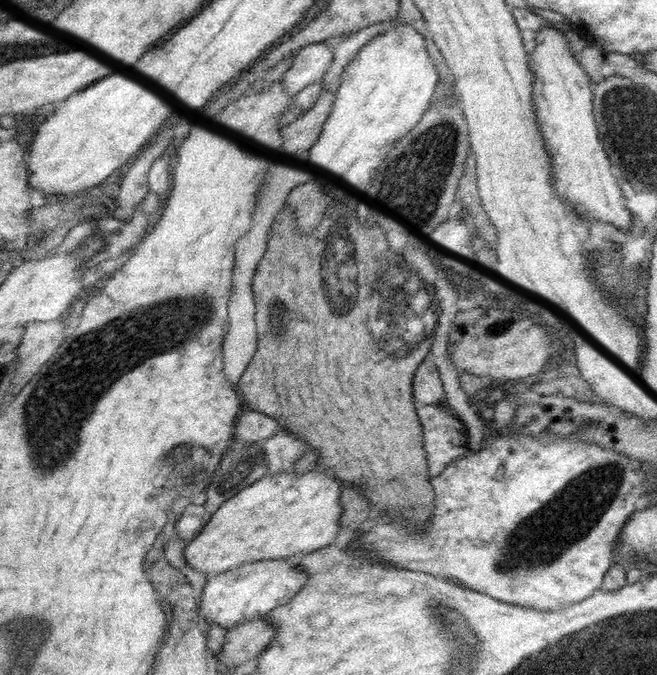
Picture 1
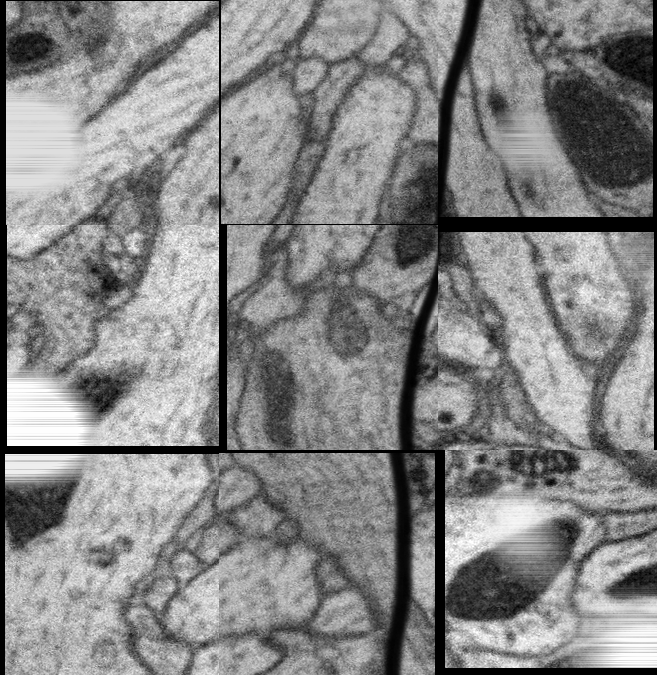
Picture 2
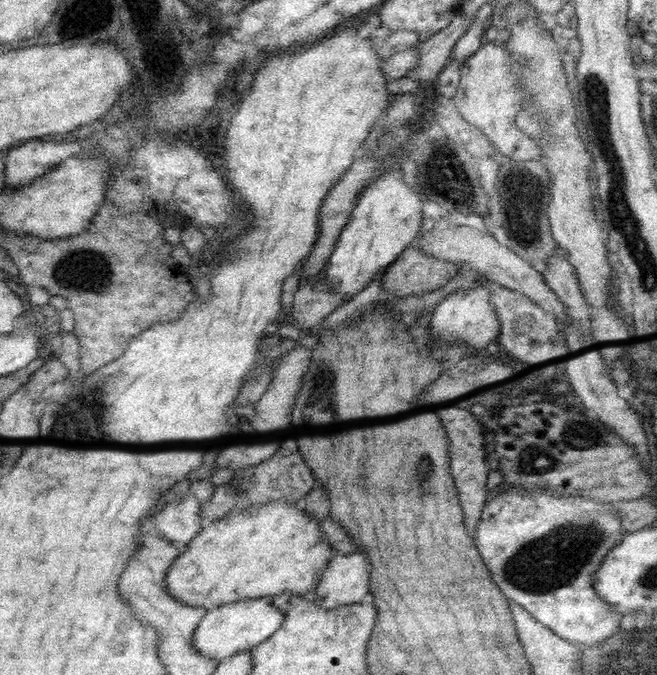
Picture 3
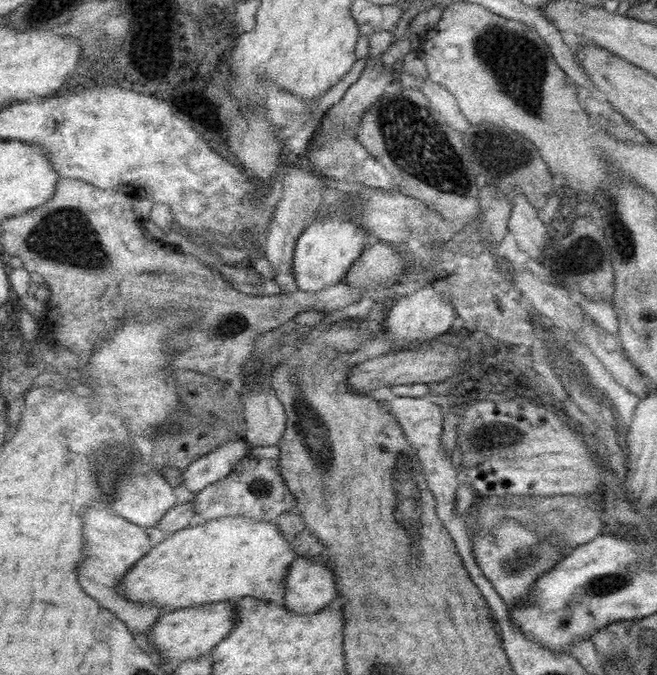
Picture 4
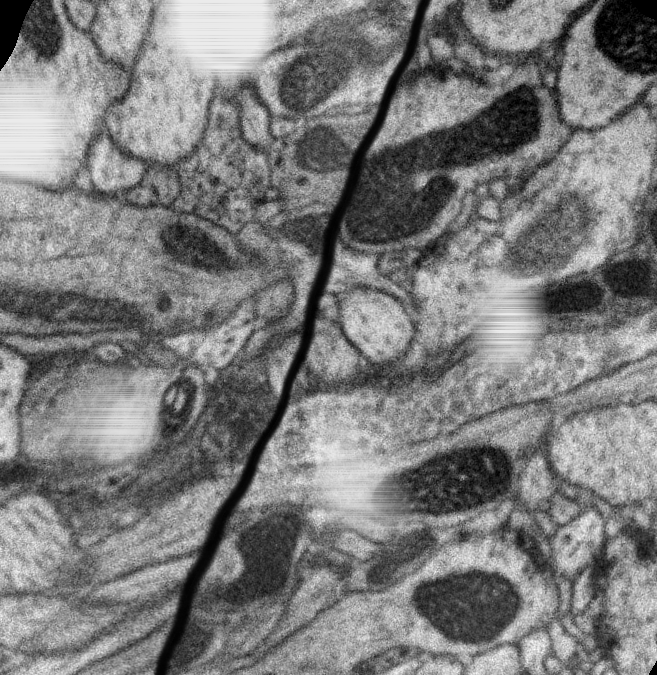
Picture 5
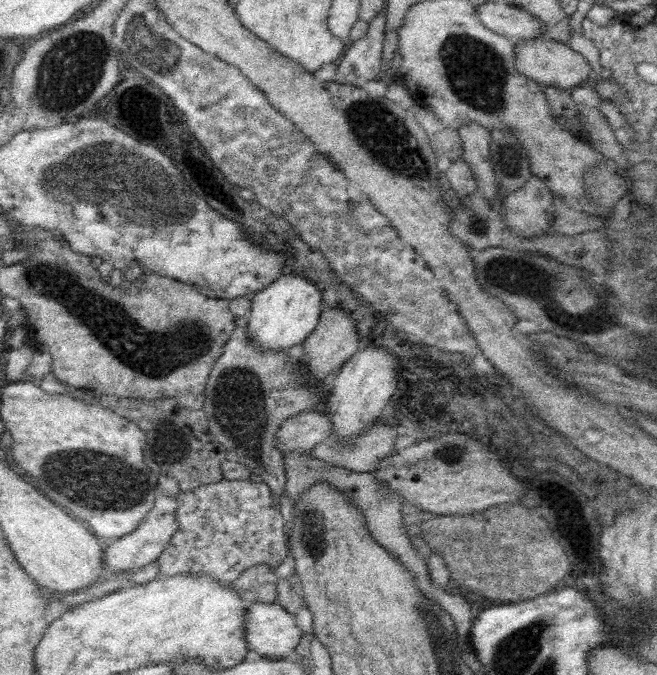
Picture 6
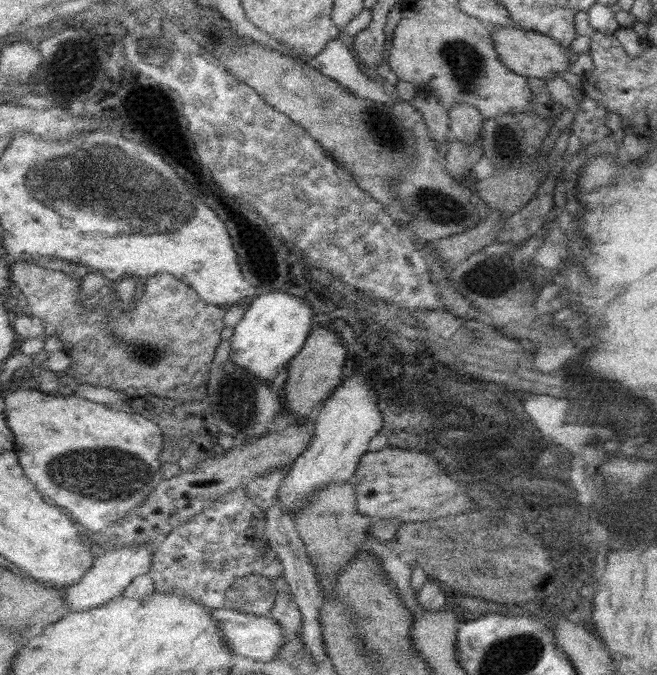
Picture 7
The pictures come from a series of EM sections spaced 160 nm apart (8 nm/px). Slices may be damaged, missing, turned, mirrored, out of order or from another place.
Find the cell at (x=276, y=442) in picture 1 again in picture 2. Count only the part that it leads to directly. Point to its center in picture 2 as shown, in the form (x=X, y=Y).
(x=260, y=518)

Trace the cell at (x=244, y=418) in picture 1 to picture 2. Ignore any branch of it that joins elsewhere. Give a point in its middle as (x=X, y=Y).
(x=235, y=488)

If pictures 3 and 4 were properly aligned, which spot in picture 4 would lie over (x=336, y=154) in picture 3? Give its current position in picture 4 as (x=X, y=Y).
(x=307, y=120)

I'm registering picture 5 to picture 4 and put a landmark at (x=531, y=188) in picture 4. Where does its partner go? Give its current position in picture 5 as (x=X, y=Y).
(x=350, y=560)

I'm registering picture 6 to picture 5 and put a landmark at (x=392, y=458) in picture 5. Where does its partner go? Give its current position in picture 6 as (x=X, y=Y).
(x=404, y=218)

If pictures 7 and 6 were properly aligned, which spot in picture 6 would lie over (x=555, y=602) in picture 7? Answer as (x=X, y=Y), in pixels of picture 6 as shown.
(x=555, y=602)

